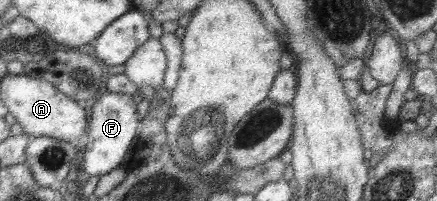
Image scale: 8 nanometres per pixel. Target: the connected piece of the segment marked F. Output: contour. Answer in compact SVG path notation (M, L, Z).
M108 91L102 93L93 103L86 130L87 143L80 164L84 174L100 176L118 166L139 126L136 104L129 94Z

